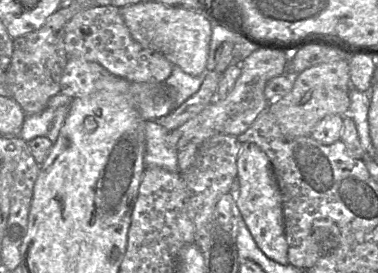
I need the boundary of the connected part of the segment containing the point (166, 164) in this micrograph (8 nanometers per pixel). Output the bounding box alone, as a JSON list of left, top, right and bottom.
[145,121,178,172]

